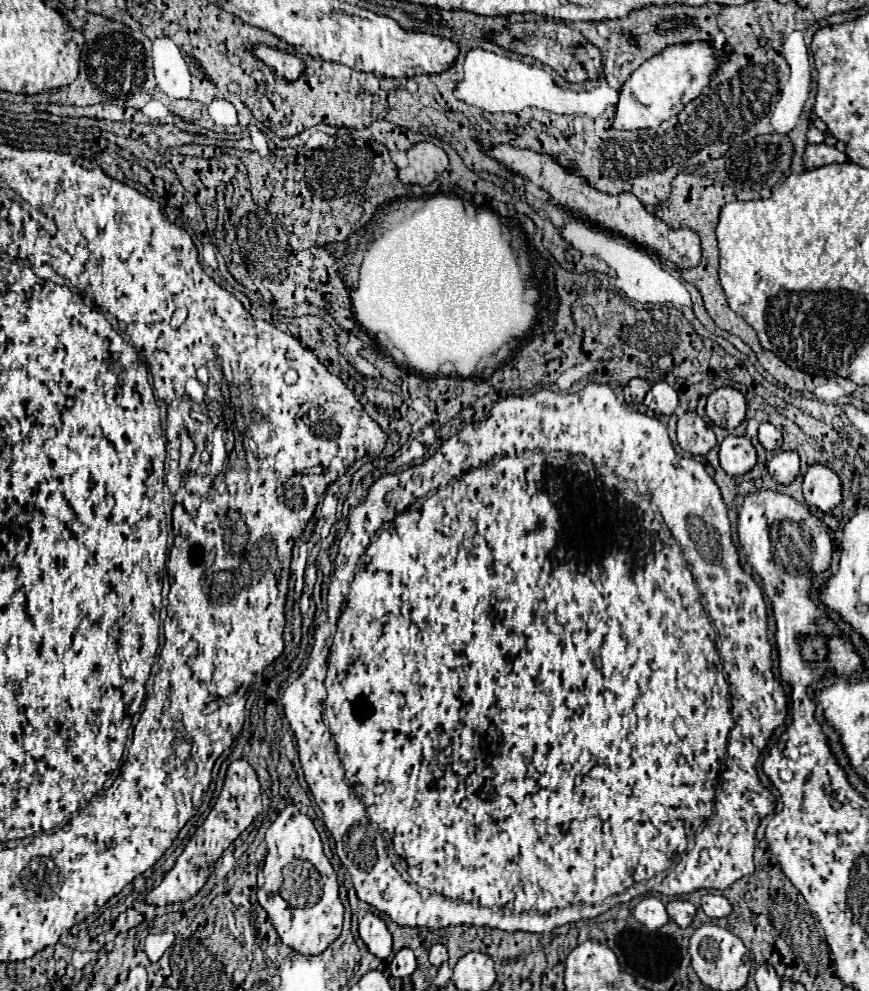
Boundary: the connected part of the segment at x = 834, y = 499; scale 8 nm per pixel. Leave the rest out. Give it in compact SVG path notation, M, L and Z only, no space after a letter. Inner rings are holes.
M815 464L805 474L803 494L809 506L829 512L841 504L841 480L827 466Z

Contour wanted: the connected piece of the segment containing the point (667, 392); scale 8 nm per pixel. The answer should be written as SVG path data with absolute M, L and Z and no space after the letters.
M657 382L647 392L645 404L655 414L673 414L677 408L677 392L667 382Z

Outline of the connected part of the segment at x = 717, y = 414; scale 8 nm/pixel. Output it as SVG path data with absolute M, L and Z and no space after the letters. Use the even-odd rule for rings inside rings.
M723 386L707 396L705 412L711 418L711 422L715 422L721 428L737 428L745 420L745 410L747 402L743 394L731 386Z

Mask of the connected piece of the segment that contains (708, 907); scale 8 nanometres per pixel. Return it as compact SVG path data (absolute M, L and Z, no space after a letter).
M705 894L701 898L701 908L709 918L725 918L731 914L731 902L719 894Z

